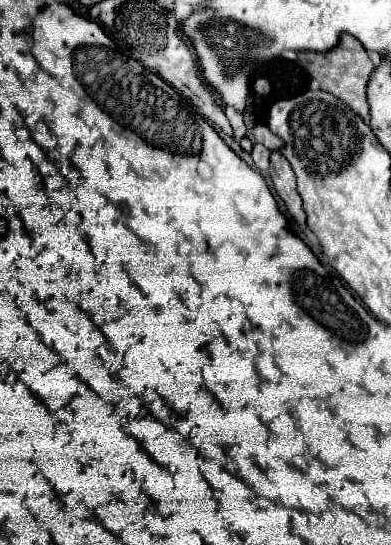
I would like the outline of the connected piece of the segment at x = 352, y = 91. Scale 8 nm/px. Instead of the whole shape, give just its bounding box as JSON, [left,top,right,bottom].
[298,33,374,117]

